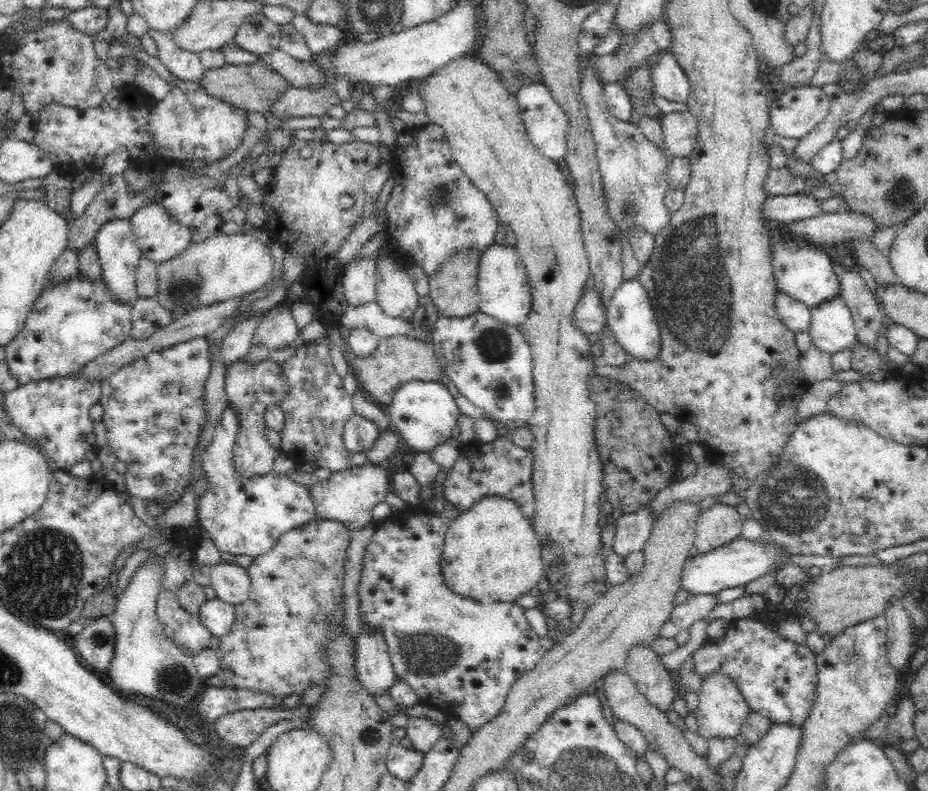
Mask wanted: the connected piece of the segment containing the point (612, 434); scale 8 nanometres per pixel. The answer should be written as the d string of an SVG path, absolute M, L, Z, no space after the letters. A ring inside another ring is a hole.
M598 375L590 377L587 383L589 384L589 399L595 404L593 439L603 469L601 480L603 492L606 492L606 500L614 508L618 508L618 502L620 502L622 512L635 511L642 505L648 505L656 493L672 480L672 474L666 476L666 462L660 452L674 450L674 442L670 440L668 429L660 421L660 412L648 404L648 401L639 392L625 384Z

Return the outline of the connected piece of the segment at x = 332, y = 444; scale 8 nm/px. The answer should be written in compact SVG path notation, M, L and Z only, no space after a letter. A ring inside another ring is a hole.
M328 336L308 342L297 338L294 354L279 363L289 388L279 404L285 416L279 435L283 452L298 465L308 462L336 472L351 465L351 452L346 450L342 433L355 410L351 396L342 386L342 377L334 369L328 342Z

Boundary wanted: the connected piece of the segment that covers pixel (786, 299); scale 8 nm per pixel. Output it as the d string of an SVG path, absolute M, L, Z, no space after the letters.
M777 290L773 303L778 319L792 332L810 329L811 308L808 308L804 303L798 302L780 290Z

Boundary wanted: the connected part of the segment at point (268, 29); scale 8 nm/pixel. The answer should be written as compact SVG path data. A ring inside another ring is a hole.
M262 12L251 14L236 30L235 42L239 48L262 57L279 49L282 40L280 27Z

